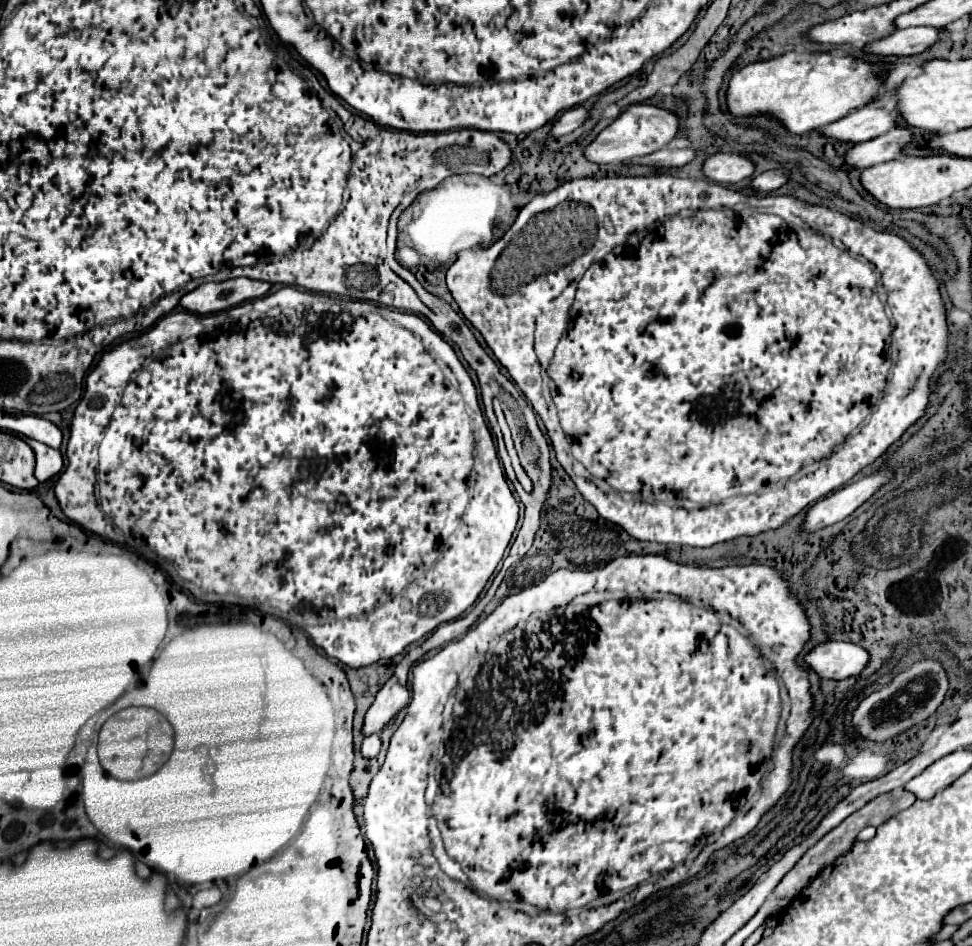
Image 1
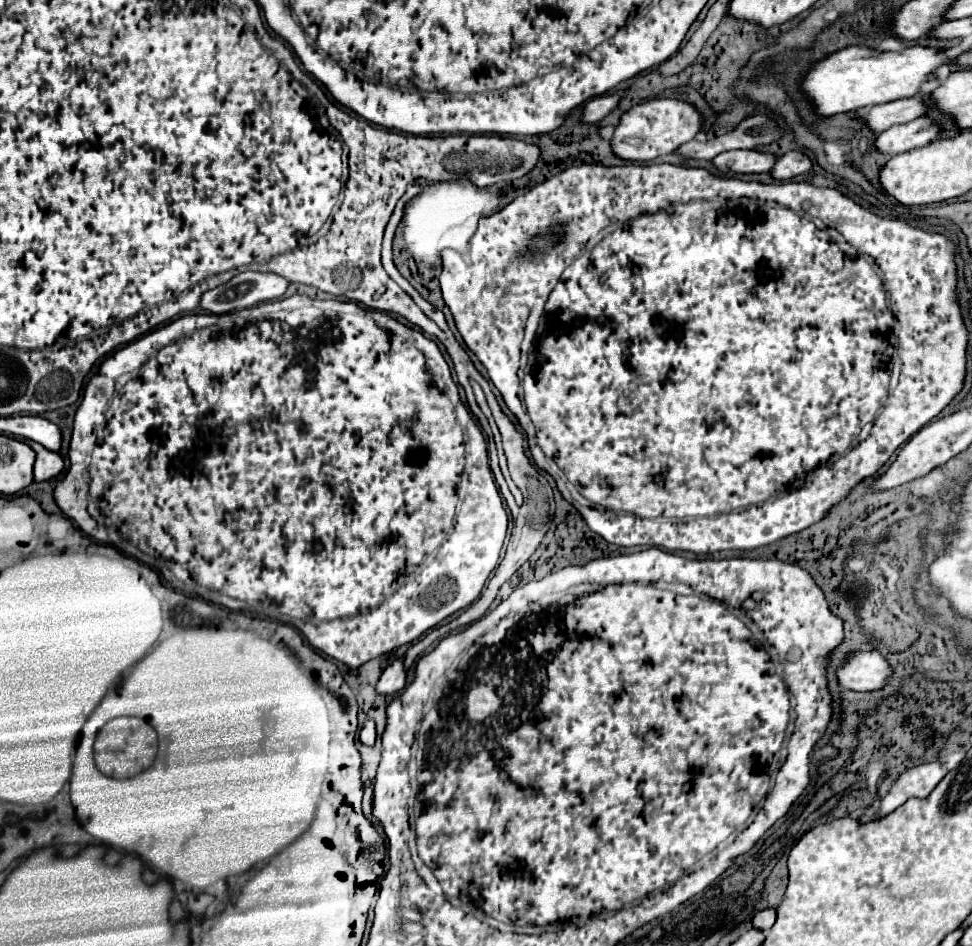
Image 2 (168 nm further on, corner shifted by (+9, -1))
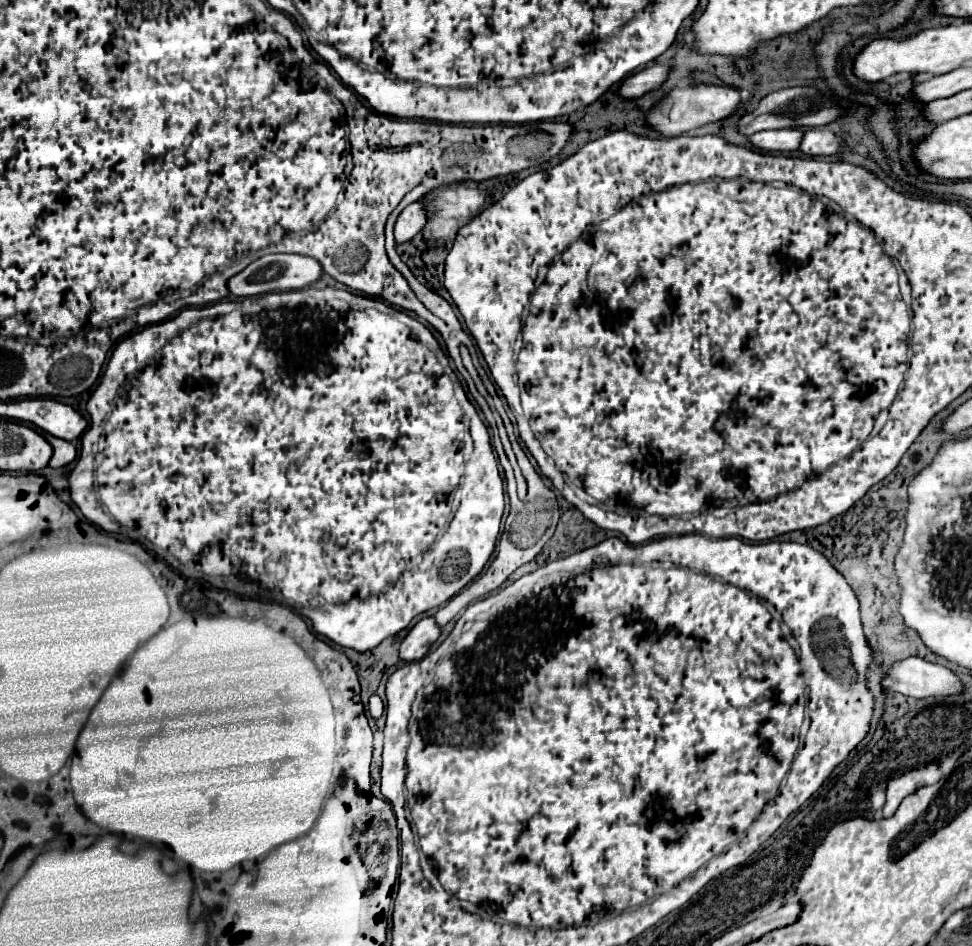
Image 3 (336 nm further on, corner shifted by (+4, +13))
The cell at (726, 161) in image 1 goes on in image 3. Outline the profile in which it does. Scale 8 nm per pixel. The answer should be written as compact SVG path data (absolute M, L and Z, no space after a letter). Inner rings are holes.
M784 128L784 130L768 130L750 136L750 142L762 152L796 152L802 140L802 130Z

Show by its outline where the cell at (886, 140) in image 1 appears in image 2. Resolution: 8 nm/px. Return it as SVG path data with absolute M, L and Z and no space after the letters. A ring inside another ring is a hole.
M923 116L919 120L907 122L907 124L899 124L895 128L889 128L885 132L881 132L877 136L875 146L883 152L883 154L901 154L901 152L909 152L915 148L921 148L925 144L931 144L933 140L937 140L941 132L941 126L929 118Z

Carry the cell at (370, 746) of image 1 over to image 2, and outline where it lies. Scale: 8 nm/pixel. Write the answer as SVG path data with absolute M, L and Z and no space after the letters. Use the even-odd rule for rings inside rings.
M367 720L367 722L365 722L359 738L361 738L361 742L367 744L367 746L373 746L373 744L375 744L375 722L373 722L373 720Z

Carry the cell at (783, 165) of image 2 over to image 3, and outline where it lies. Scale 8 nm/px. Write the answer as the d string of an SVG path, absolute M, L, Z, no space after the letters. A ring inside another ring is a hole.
M808 130L804 132L798 150L806 156L832 156L840 148L840 140L830 130Z

